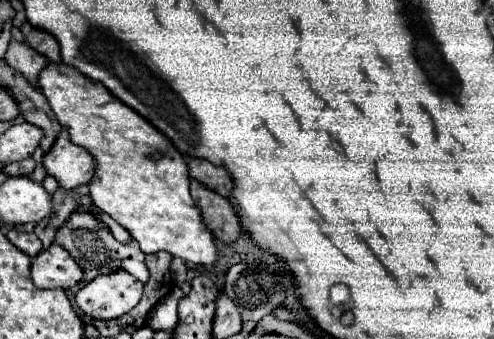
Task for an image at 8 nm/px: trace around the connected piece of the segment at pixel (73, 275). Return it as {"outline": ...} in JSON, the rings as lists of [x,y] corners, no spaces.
{"outline":[[[54,242],[32,260],[32,280],[38,288],[68,290],[82,280],[82,272],[72,256]]]}

